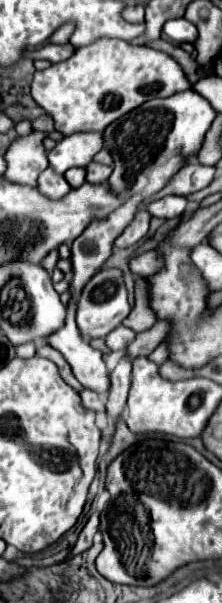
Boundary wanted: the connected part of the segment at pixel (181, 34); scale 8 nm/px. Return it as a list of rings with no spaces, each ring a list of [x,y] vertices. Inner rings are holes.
[[[170,19],[164,23],[164,35],[174,43],[194,43],[198,37],[198,29],[188,19]]]

